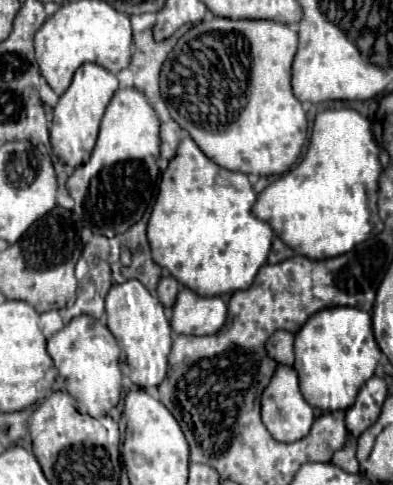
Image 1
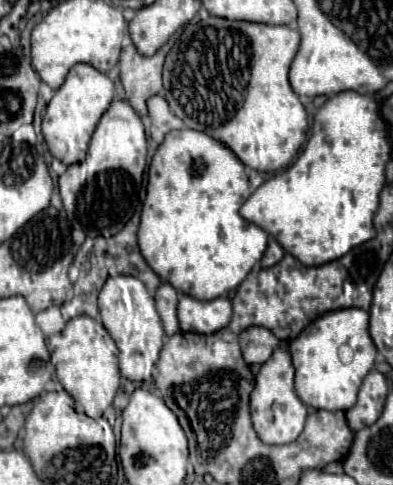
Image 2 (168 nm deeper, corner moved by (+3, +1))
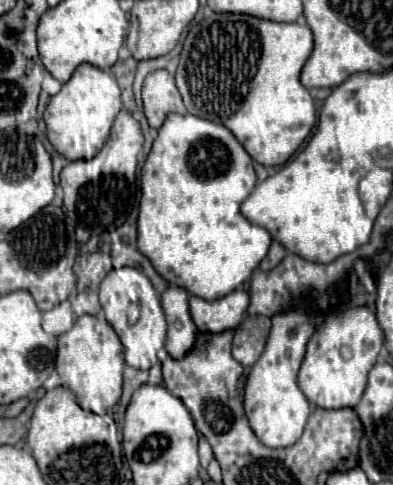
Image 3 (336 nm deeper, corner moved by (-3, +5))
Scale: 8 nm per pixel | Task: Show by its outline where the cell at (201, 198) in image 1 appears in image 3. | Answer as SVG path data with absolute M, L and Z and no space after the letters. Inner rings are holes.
M169 114L143 164L139 204L139 250L169 284L185 288L203 300L217 300L243 284L259 266L271 246L271 234L243 218L239 206L255 188L253 160L221 124L191 114Z

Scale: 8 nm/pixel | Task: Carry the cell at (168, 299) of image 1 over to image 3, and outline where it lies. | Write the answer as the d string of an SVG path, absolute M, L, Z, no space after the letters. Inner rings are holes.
M169 286L161 294L161 306L169 324L165 348L173 358L181 358L187 350L191 350L197 334L197 328L189 316L187 300L189 294L179 286Z

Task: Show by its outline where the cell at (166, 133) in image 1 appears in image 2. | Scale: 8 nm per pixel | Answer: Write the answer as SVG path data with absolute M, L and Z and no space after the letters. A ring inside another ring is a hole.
M155 94L147 100L147 112L149 112L149 118L151 118L151 126L149 126L149 136L159 144L165 134L169 130L175 130L175 128L181 128L183 122L181 118L177 118L171 110L169 110L169 104L167 100L161 96L161 94Z

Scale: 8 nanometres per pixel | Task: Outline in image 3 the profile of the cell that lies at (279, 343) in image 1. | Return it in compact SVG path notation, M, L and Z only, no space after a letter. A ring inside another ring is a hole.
M245 316L245 320L235 330L233 356L243 366L253 366L265 348L269 330L271 330L271 318L267 318L267 316Z

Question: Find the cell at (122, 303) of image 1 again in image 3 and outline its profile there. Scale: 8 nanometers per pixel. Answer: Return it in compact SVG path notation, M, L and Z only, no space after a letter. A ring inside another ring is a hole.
M135 268L111 270L101 282L99 302L107 322L125 346L125 362L137 370L149 370L157 362L157 352L165 346L167 338L165 314L149 278Z

